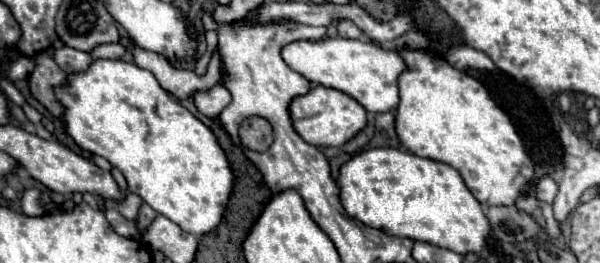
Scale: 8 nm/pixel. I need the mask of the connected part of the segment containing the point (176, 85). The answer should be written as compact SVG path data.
M140 46L134 48L132 56L134 56L136 66L150 70L156 76L156 80L160 82L160 86L164 86L164 90L168 90L178 100L186 100L186 98L194 96L196 92L202 92L202 90L206 92L220 82L218 52L214 52L214 56L208 64L208 72L204 76L196 76L190 68L176 70L170 66L170 62L164 56L150 52L150 50L144 50Z

